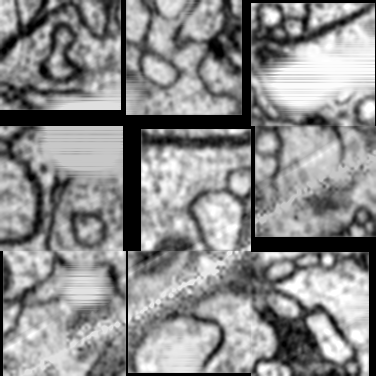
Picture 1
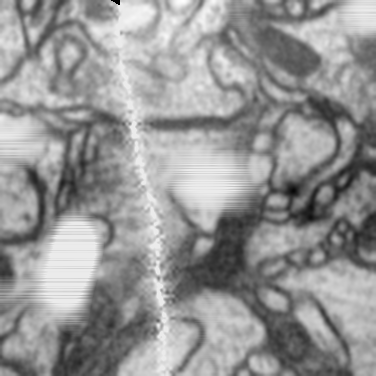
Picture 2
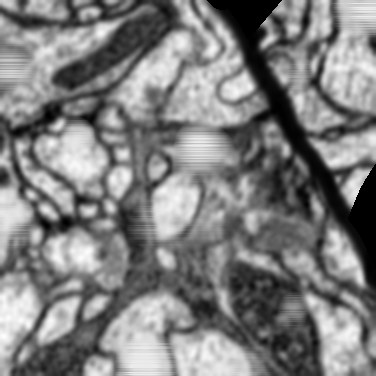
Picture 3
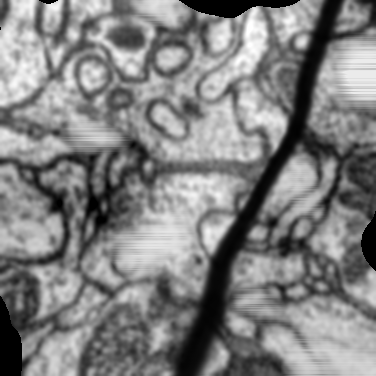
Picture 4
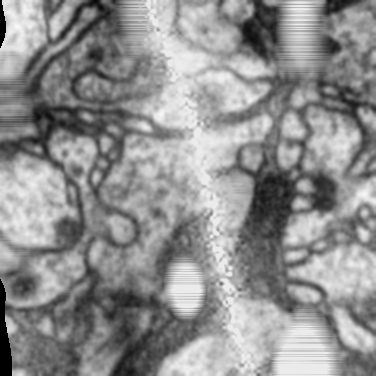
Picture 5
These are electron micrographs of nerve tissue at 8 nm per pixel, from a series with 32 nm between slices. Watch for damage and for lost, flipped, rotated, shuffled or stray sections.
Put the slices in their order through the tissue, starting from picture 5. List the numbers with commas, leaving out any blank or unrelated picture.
5, 1, 2, 4, 3

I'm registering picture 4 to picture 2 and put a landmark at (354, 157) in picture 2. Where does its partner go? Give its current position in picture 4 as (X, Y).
(333, 190)

